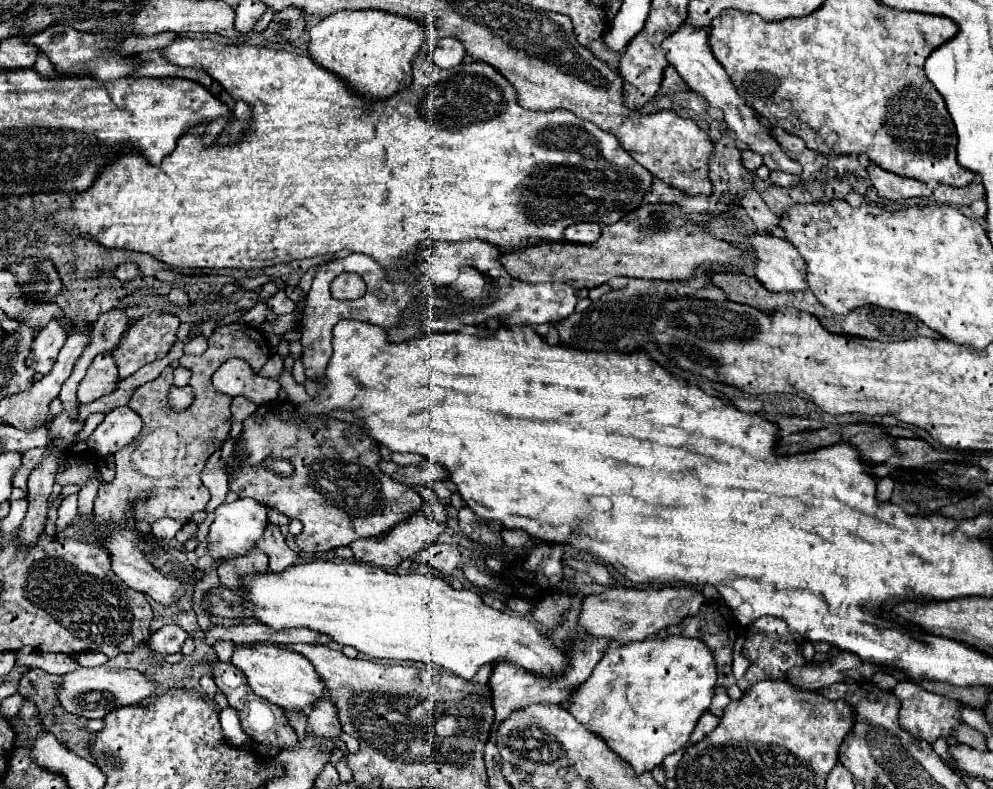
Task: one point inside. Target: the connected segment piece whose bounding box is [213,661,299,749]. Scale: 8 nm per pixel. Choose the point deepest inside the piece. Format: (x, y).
(264, 723)

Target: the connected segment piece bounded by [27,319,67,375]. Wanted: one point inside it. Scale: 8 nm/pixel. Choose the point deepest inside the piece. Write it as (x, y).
(47, 343)

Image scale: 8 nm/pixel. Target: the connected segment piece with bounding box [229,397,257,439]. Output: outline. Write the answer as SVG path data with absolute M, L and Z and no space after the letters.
M235 397L233 405L231 405L231 431L229 435L235 439L241 433L241 423L243 419L247 419L251 413L255 413L257 405L247 401L245 397Z

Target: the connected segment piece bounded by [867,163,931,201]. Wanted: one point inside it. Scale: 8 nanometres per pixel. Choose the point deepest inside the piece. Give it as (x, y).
(888, 185)

